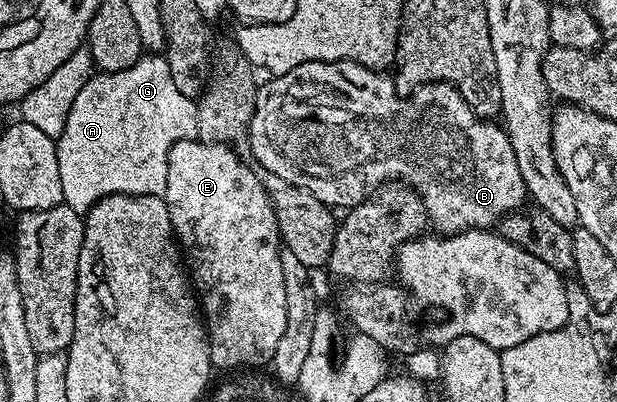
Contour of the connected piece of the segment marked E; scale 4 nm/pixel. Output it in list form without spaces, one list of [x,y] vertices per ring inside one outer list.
[[[191,139],[182,141],[174,145],[168,155],[168,179],[166,180],[166,192],[164,200],[168,207],[170,222],[174,228],[175,238],[188,262],[189,272],[192,274],[192,285],[196,290],[196,296],[200,302],[200,312],[204,318],[206,332],[210,338],[210,359],[209,364],[215,370],[234,369],[237,365],[262,365],[273,358],[276,351],[276,341],[280,335],[284,335],[286,326],[285,316],[280,315],[280,282],[282,272],[280,271],[277,250],[280,245],[279,238],[276,236],[278,222],[274,219],[273,206],[266,196],[265,190],[260,189],[257,181],[252,177],[246,177],[246,169],[237,161],[235,155],[225,144],[209,144],[202,139]]]

